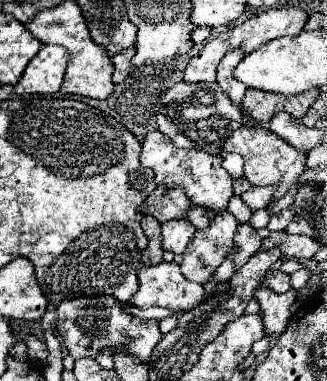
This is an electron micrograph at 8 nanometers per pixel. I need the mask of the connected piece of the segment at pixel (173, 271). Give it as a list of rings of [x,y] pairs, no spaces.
[[[160,262],[138,270],[140,288],[128,302],[130,306],[150,308],[162,306],[174,312],[186,312],[202,304],[208,294],[202,284],[188,282],[176,262]]]

